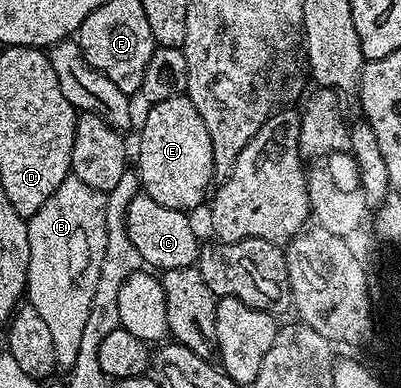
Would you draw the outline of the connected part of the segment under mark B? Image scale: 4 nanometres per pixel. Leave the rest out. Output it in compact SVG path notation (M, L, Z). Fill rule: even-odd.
M70 176L63 180L63 184L59 184L59 188L55 188L51 200L47 200L47 204L43 204L43 208L39 208L39 212L35 212L35 216L27 219L29 224L29 247L31 248L27 302L28 305L35 308L35 312L39 312L39 316L43 316L43 320L47 323L47 329L51 331L51 341L55 343L55 360L58 367L61 368L73 366L75 364L75 356L79 356L79 343L83 336L83 324L87 324L87 312L91 308L91 296L95 296L95 284L99 284L99 264L103 264L103 252L107 248L105 195L106 191L90 188L88 184L83 184L83 180Z

